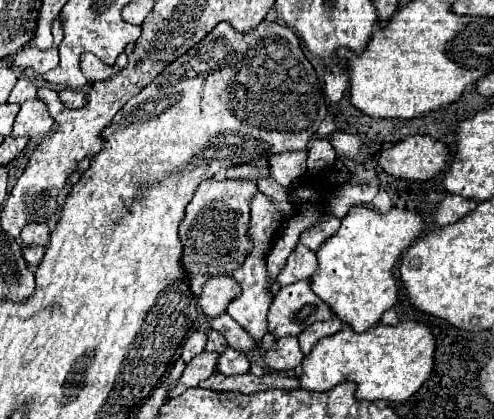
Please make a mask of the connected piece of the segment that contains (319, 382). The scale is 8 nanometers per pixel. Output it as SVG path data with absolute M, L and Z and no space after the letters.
M398 322L396 326L376 324L368 332L354 334L352 328L342 328L340 332L322 338L308 356L302 360L302 374L298 376L300 388L314 392L328 392L336 384L350 380L356 384L356 400L386 400L386 402L406 402L430 376L434 366L434 336L430 328L420 322Z

